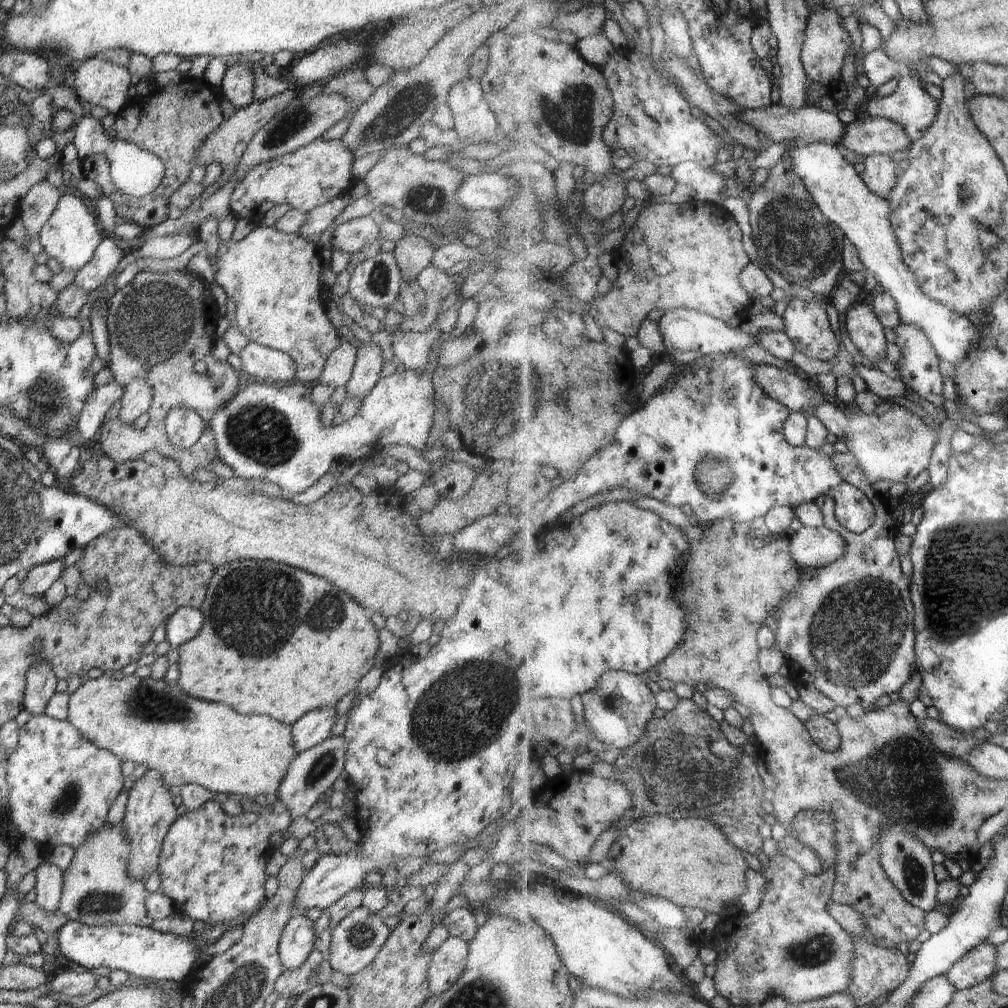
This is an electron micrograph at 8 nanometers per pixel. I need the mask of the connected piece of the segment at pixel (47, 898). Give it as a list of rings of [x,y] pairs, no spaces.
[[[45,859],[35,868],[36,882],[35,889],[37,897],[35,901],[40,908],[46,912],[56,913],[63,885],[63,872],[53,863]]]

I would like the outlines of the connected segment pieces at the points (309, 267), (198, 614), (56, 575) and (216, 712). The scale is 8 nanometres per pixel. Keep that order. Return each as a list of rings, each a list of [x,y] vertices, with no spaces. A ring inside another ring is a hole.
[[[256,226],[241,241],[220,242],[213,262],[215,282],[236,303],[234,325],[249,342],[274,348],[286,353],[296,363],[295,378],[304,384],[316,384],[321,378],[328,355],[341,343],[342,338],[328,319],[326,290],[320,280],[323,269],[320,249],[299,232],[281,233],[273,226]]]
[[[181,606],[166,620],[166,640],[172,648],[192,640],[203,625],[205,615],[200,609]]]
[[[60,559],[31,568],[20,583],[19,590],[31,597],[42,597],[52,584],[61,578],[66,569],[64,563],[64,559]]]
[[[135,674],[83,680],[69,696],[67,720],[98,748],[113,752],[121,761],[146,764],[148,769],[158,771],[166,788],[196,783],[215,794],[226,792],[234,797],[276,795],[286,769],[298,754],[290,725],[266,714],[243,715],[224,703],[194,698],[179,685],[172,687],[164,680],[143,679]]]

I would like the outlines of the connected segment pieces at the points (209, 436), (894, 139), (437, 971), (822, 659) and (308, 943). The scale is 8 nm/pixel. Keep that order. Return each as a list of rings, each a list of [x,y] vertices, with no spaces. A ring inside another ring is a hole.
[[[142,271],[139,272],[132,279],[132,282],[128,284],[126,287],[122,289],[116,290],[114,294],[108,300],[108,310],[107,310],[107,327],[109,334],[109,343],[110,343],[110,360],[108,362],[109,367],[111,368],[112,374],[114,375],[114,380],[119,382],[120,385],[125,387],[128,383],[131,383],[134,379],[144,379],[147,380],[153,386],[153,401],[151,402],[151,407],[148,409],[148,414],[150,416],[147,426],[143,429],[134,428],[133,423],[123,423],[119,416],[115,416],[111,419],[104,419],[102,422],[102,427],[97,432],[97,438],[95,443],[100,450],[106,453],[112,460],[125,462],[127,460],[132,460],[138,458],[140,455],[143,455],[148,451],[158,451],[161,455],[167,456],[170,460],[175,460],[176,464],[180,467],[182,474],[189,479],[192,479],[192,472],[196,470],[196,468],[205,468],[208,470],[209,463],[212,468],[213,460],[215,462],[220,462],[218,451],[215,449],[215,438],[213,437],[213,432],[209,427],[209,424],[212,420],[212,417],[215,415],[215,412],[219,410],[220,407],[223,407],[235,394],[239,387],[243,384],[244,380],[238,374],[238,372],[228,363],[228,361],[217,361],[214,359],[212,355],[212,347],[215,343],[215,330],[217,326],[217,322],[219,320],[218,313],[219,305],[216,302],[215,296],[213,292],[208,288],[208,283],[202,279],[194,276],[190,271],[168,271],[168,272],[151,272],[151,271]],[[198,360],[202,360],[202,362],[206,362],[207,368],[206,372],[198,373],[194,371],[194,364],[198,362]],[[172,407],[186,407],[188,409],[192,409],[196,411],[200,418],[205,422],[205,431],[202,433],[202,436],[196,441],[196,444],[193,444],[190,448],[187,449],[178,449],[176,446],[169,441],[167,437],[167,432],[165,431],[165,418],[167,412]]]
[[[870,116],[847,125],[846,136],[841,145],[868,158],[879,154],[892,156],[910,148],[913,143],[903,124]]]
[[[450,936],[432,952],[427,970],[429,997],[446,992],[462,976],[468,949],[468,942]]]
[[[852,450],[847,453],[836,452],[831,458],[848,483],[859,486],[877,506],[877,523],[864,534],[848,531],[839,521],[837,500],[834,497],[826,498],[823,506],[825,526],[844,536],[848,541],[847,553],[842,559],[826,568],[802,568],[801,588],[797,589],[795,596],[782,608],[777,609],[779,624],[777,644],[787,658],[787,664],[791,668],[791,678],[798,685],[814,684],[836,703],[840,712],[852,704],[861,704],[866,710],[870,710],[882,696],[902,690],[912,680],[914,672],[919,670],[918,635],[914,624],[916,609],[911,593],[913,584],[912,580],[904,577],[902,562],[900,562],[901,552],[896,544],[900,527],[894,522],[887,497],[874,490],[873,482],[866,475],[867,472],[860,459]]]
[[[294,913],[293,917],[288,921],[284,927],[282,936],[279,940],[279,955],[282,961],[282,966],[289,971],[297,969],[304,964],[305,958],[314,949],[314,940],[316,932],[314,929],[314,922],[312,922],[305,913]]]

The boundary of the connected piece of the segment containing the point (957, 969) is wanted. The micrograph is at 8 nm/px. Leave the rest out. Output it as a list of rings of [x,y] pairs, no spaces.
[[[990,942],[982,943],[956,964],[946,976],[960,991],[971,989],[997,974],[1000,966],[996,958],[998,958],[996,945]]]

